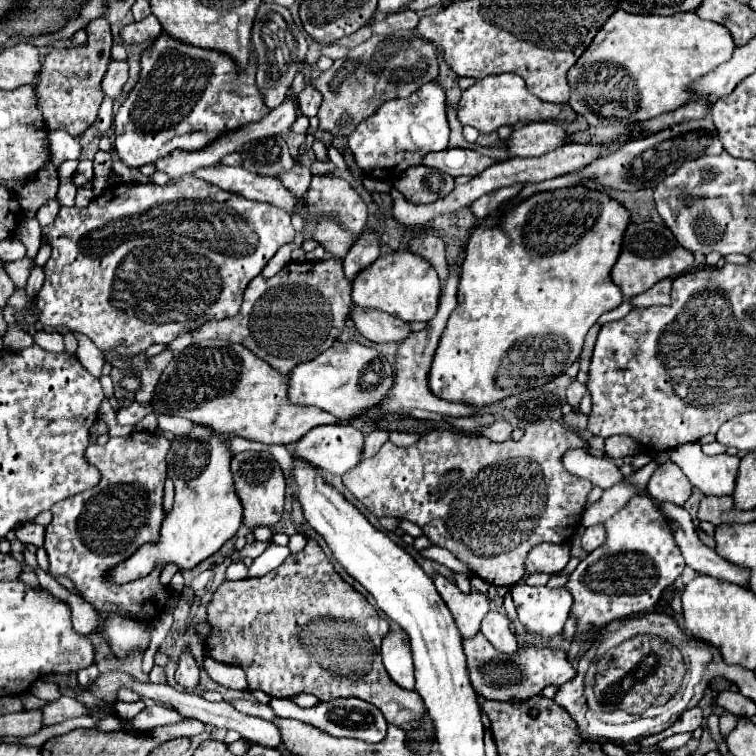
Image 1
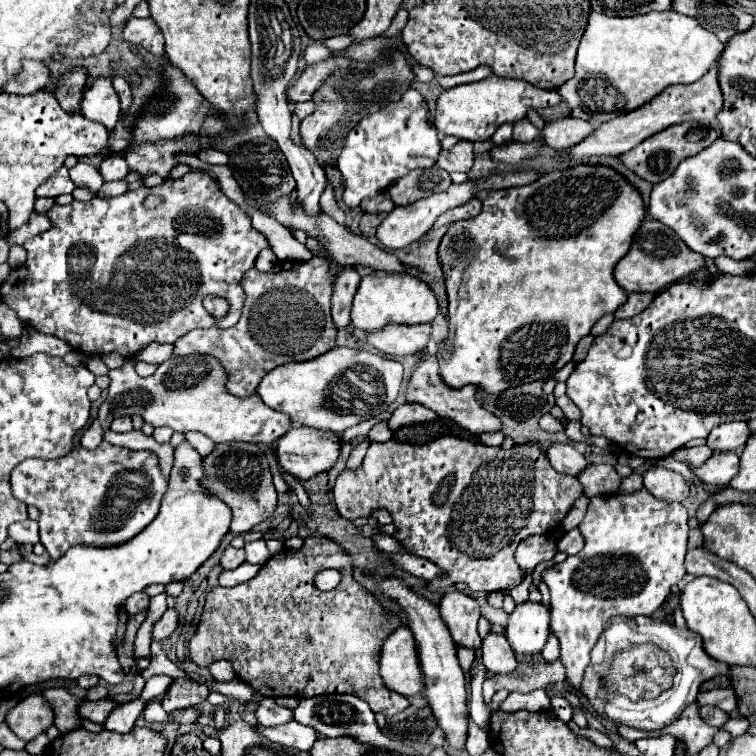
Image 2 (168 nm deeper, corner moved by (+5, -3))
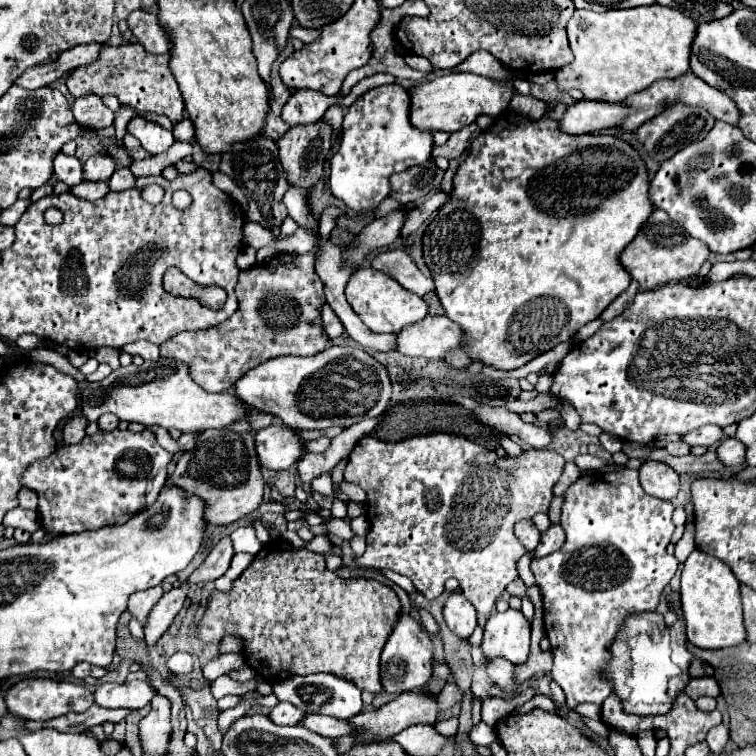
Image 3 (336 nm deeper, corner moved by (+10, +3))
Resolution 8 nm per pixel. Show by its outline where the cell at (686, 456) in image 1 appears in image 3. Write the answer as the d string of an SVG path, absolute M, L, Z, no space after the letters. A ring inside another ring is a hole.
M724 438L716 450L718 460L726 466L726 468L738 468L744 462L744 444L738 442L736 438Z

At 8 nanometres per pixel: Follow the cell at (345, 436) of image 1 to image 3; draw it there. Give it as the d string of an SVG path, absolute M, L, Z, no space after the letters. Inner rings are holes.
M276 422L256 432L256 452L262 468L288 470L304 456L306 448L294 428Z

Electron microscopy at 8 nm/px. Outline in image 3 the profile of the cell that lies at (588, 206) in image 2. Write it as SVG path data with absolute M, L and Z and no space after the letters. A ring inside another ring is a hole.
M512 110L500 114L500 118L496 118L492 126L472 142L472 150L454 178L452 198L456 198L456 202L448 202L446 206L442 206L436 218L426 228L426 234L422 238L424 260L432 272L436 294L446 310L446 316L452 322L460 324L460 328L464 330L462 350L470 356L470 360L504 372L528 364L532 358L552 350L560 342L568 342L584 324L596 320L606 310L606 306L628 288L632 278L628 276L628 272L624 272L618 256L634 240L636 232L654 210L648 198L646 166L632 146L614 136L570 136L558 130L558 120L550 120L548 116L542 116L540 120L528 120L514 114Z

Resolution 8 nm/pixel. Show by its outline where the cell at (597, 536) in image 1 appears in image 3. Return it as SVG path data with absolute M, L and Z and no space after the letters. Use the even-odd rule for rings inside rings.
M554 524L554 526L550 526L550 528L542 534L540 546L536 548L536 556L538 556L538 558L540 558L540 556L548 556L548 554L560 550L560 546L564 546L564 542L566 542L566 534L564 534L562 526L560 526L560 524Z

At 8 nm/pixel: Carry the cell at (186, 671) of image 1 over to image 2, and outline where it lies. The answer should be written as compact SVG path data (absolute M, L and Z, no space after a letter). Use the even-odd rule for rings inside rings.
M185 676L185 678L173 680L173 684L169 686L167 694L161 700L161 706L165 708L165 712L173 712L177 708L189 708L189 706L201 704L207 700L207 696L209 696L209 690L203 684Z

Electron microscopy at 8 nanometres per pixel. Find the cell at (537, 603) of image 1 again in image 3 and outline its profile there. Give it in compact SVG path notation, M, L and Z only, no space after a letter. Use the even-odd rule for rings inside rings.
M522 610L494 612L486 622L482 652L486 658L502 656L512 664L524 664L530 652L530 632L532 624Z

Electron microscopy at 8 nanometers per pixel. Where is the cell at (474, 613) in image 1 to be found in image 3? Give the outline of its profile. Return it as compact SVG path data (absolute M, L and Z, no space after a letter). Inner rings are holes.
M452 592L444 602L446 626L460 638L470 638L476 628L476 608L468 602L462 592Z

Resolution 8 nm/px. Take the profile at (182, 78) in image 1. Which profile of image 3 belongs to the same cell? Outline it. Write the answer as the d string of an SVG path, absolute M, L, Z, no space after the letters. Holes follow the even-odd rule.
M94 154L84 162L84 178L98 182L108 180L116 170L116 164L112 162L112 156L106 154Z

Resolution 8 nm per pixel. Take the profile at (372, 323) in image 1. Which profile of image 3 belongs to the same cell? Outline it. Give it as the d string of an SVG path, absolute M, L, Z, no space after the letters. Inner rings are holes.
M426 316L422 322L416 322L412 326L404 326L396 334L396 350L406 356L424 356L424 358L444 358L446 352L460 348L462 330L446 316Z

